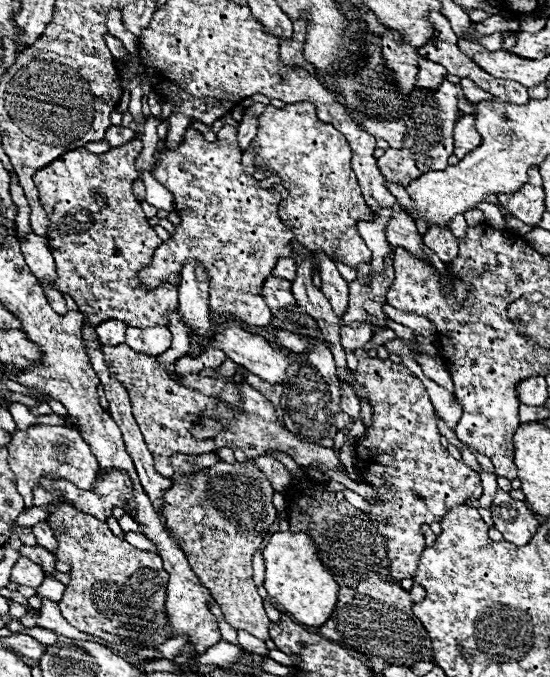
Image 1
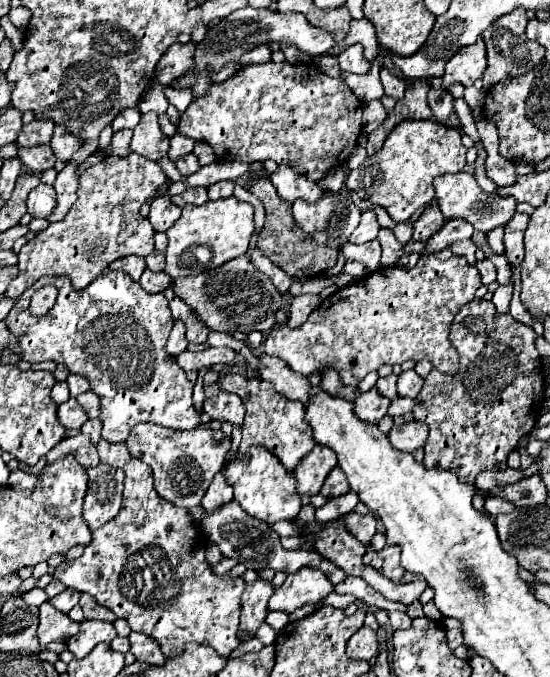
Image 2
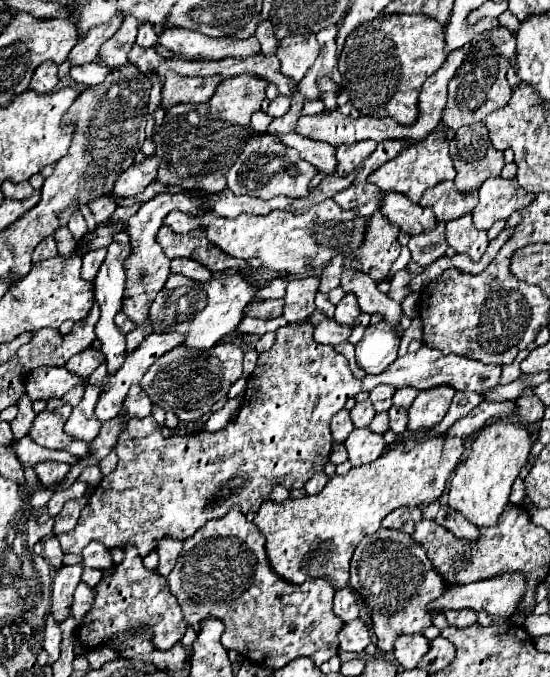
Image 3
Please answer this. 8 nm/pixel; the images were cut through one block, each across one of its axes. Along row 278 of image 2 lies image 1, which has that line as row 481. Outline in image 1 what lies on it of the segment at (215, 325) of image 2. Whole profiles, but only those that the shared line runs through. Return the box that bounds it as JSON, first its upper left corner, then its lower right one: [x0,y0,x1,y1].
[164,458,276,640]

